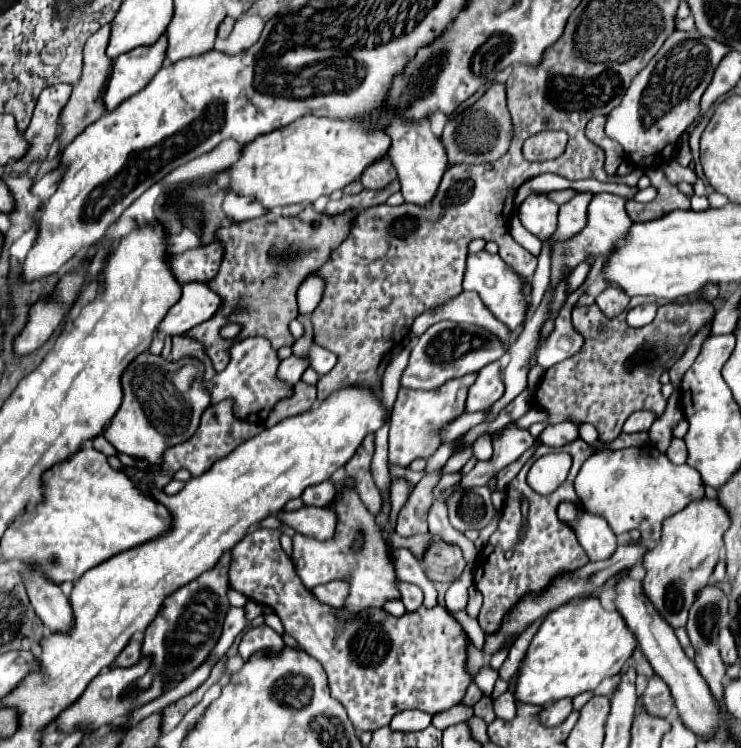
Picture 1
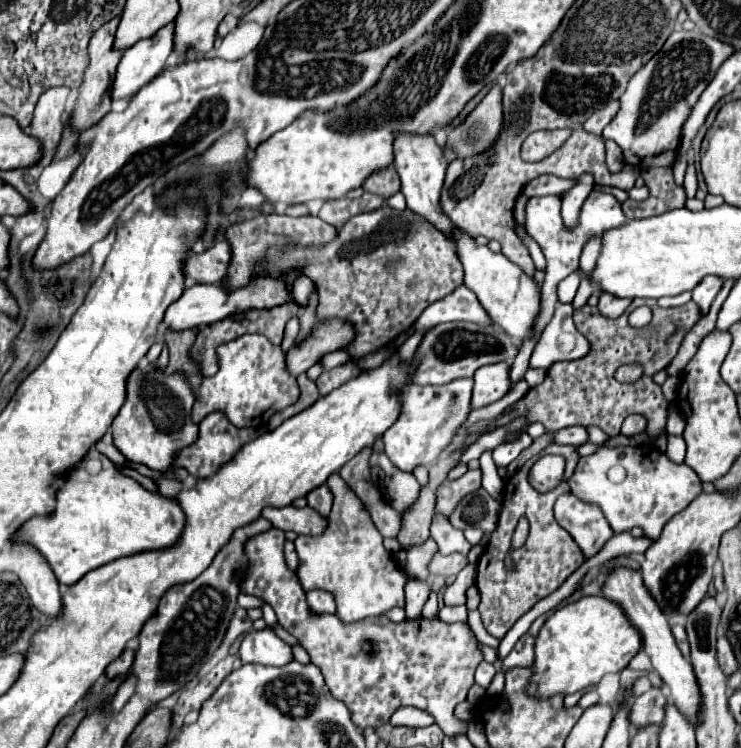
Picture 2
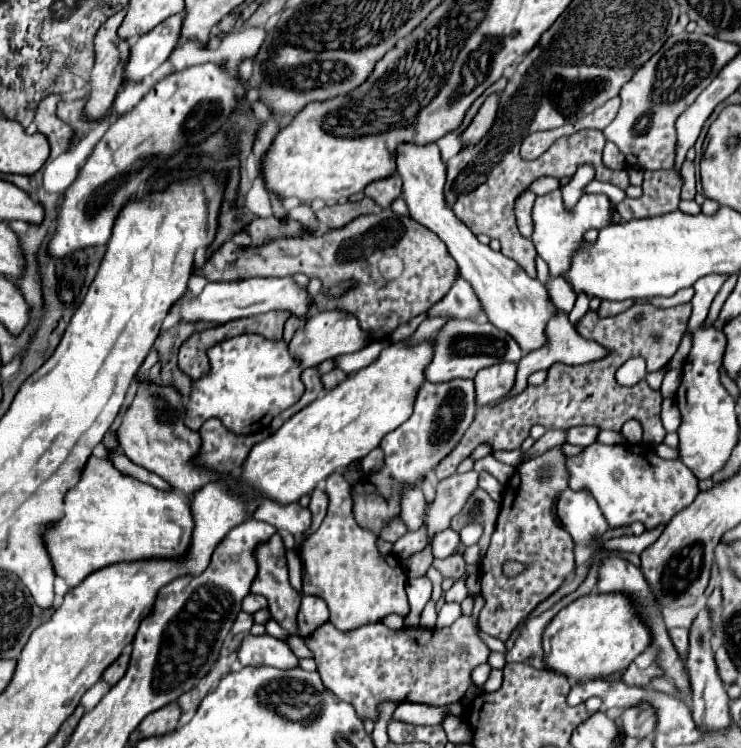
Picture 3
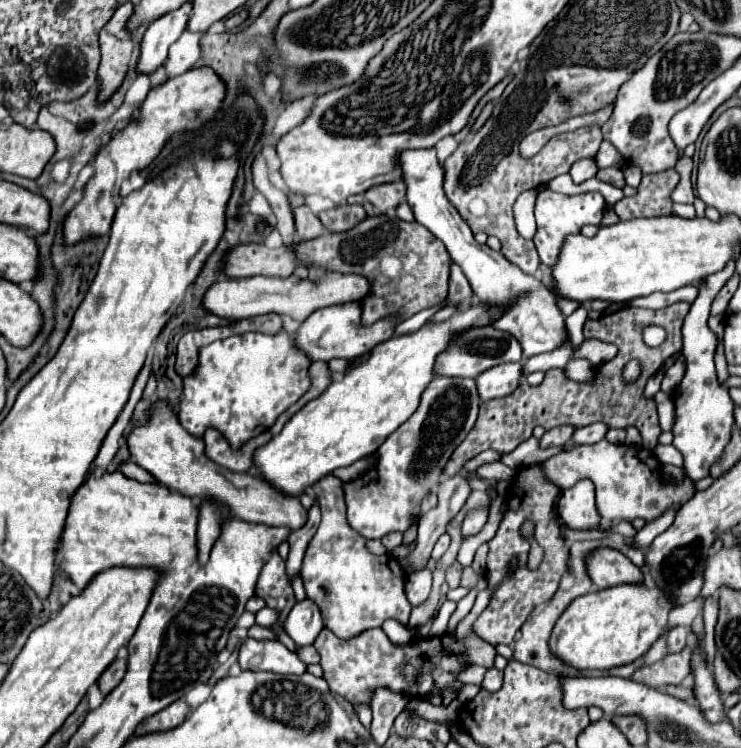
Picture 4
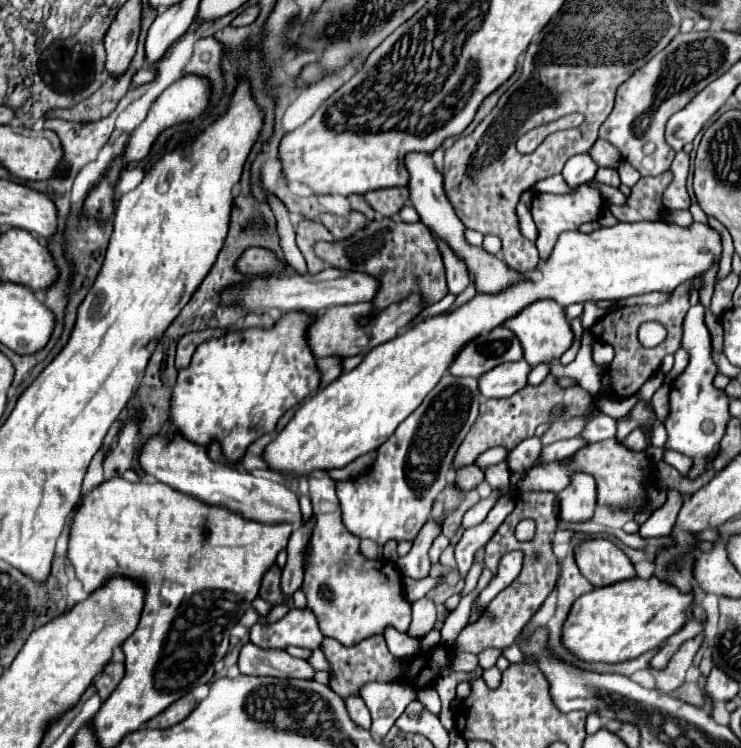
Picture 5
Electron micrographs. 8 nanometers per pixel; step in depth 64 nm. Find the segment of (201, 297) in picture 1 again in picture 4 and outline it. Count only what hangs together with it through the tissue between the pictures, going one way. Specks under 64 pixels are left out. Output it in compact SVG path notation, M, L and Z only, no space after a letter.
M324 272L318 284L312 284L310 280L298 280L294 274L288 278L266 278L266 276L254 276L254 278L238 278L238 280L218 280L214 282L206 296L202 296L202 308L214 316L222 316L226 320L242 320L252 318L258 314L286 314L298 322L304 322L314 310L332 306L332 304L344 304L360 300L368 294L368 282L362 276L356 274L334 274Z

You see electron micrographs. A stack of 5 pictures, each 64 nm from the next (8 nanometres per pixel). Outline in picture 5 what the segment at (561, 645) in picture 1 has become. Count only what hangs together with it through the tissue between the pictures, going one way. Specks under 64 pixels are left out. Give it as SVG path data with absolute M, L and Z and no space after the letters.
M632 578L618 584L610 584L604 588L596 588L584 596L580 596L572 608L570 616L566 618L562 626L562 644L580 660L584 662L606 662L606 664L618 664L632 658L638 658L640 654L654 650L660 642L664 642L668 636L672 636L676 630L684 624L684 614L692 606L692 594L682 594L678 588L660 582L658 578L642 580Z

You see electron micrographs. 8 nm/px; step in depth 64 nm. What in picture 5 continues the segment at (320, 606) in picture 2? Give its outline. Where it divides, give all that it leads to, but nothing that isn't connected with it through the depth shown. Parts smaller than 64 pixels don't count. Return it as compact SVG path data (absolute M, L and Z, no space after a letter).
M290 608L290 612L274 624L256 622L250 628L250 642L262 648L286 648L292 644L312 650L320 646L322 632L310 608Z

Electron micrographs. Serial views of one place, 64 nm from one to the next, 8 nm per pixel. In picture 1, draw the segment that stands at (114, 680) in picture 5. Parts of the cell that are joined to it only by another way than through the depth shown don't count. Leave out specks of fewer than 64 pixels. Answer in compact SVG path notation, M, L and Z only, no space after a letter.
M130 640L130 644L118 654L116 664L118 666L132 666L140 660L140 656L142 656L142 644L138 640Z

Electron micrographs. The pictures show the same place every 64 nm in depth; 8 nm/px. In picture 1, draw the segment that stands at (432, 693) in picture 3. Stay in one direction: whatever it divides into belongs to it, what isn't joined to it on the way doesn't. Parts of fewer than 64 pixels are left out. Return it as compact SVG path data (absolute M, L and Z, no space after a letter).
M256 528L232 548L228 572L230 586L242 592L246 598L272 608L280 616L284 630L298 642L298 646L310 652L310 656L314 656L324 666L332 696L346 708L348 718L358 732L374 732L382 726L388 726L392 716L404 712L404 708L420 708L434 715L462 700L470 684L470 676L464 670L466 636L462 626L452 616L448 616L444 606L436 604L434 608L426 608L422 604L418 610L404 612L402 616L392 616L384 608L374 608L360 612L358 616L344 618L340 614L346 608L326 608L326 604L318 604L318 600L314 600L312 592L296 574L292 560L280 548L278 536L280 530Z

